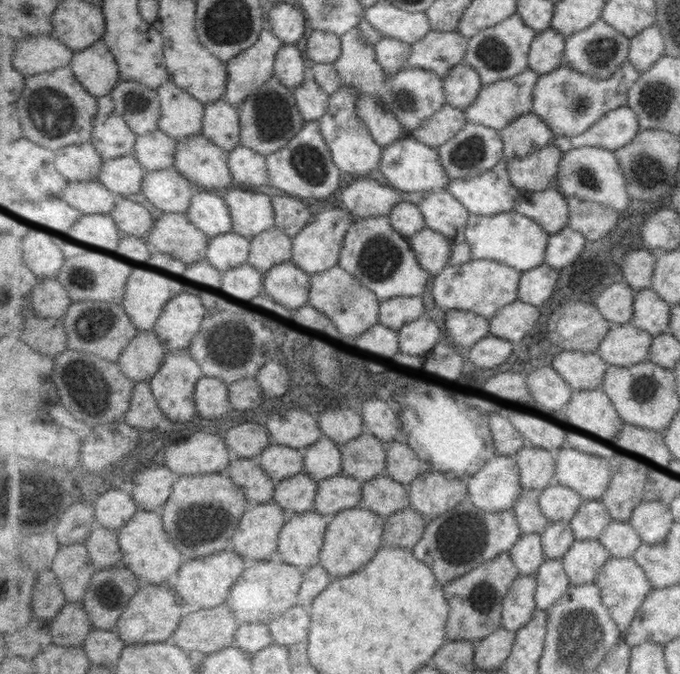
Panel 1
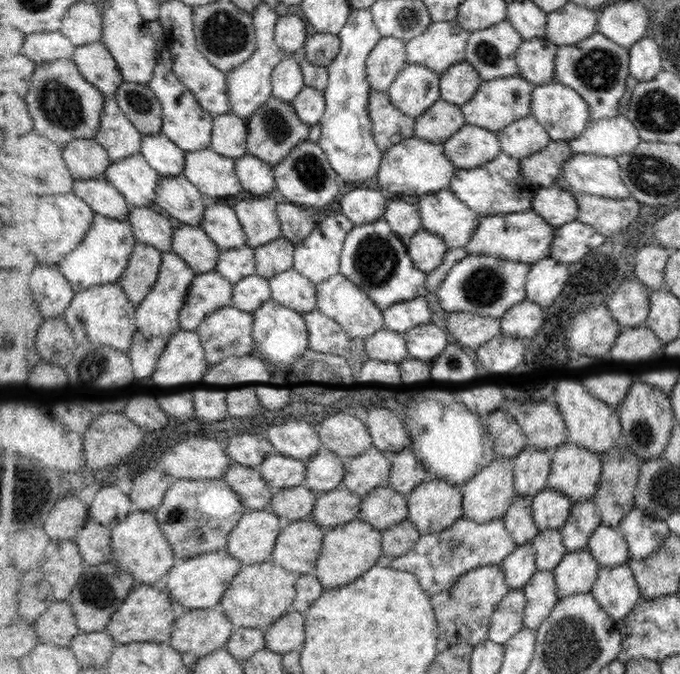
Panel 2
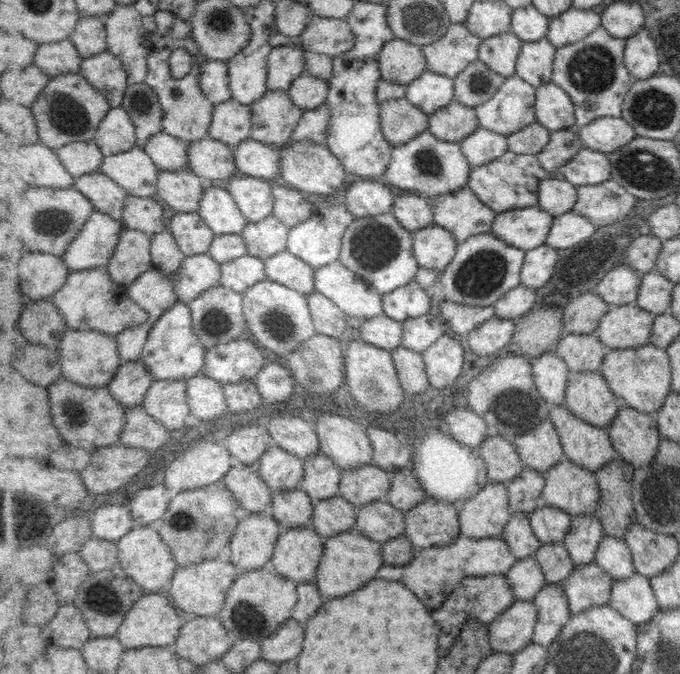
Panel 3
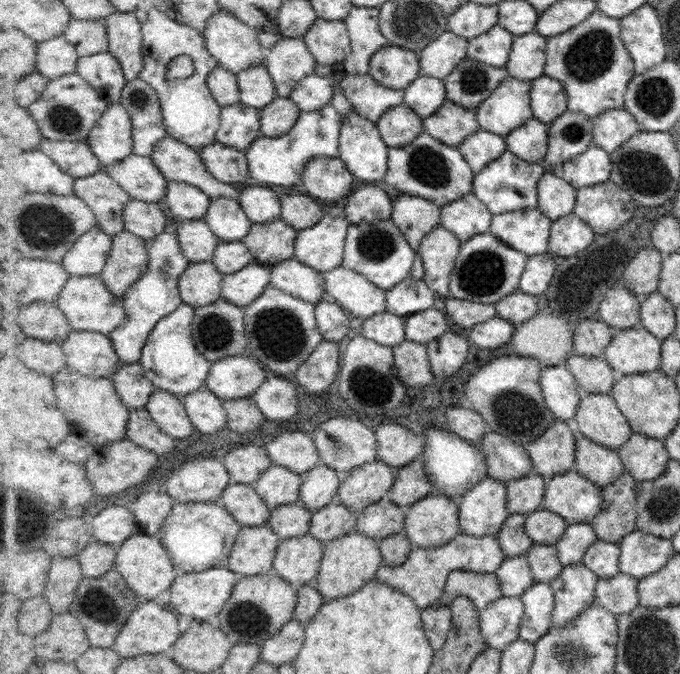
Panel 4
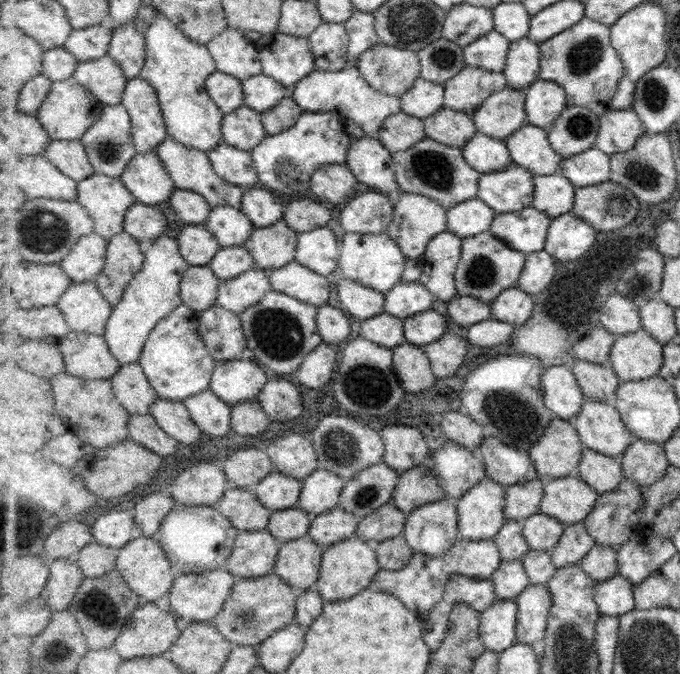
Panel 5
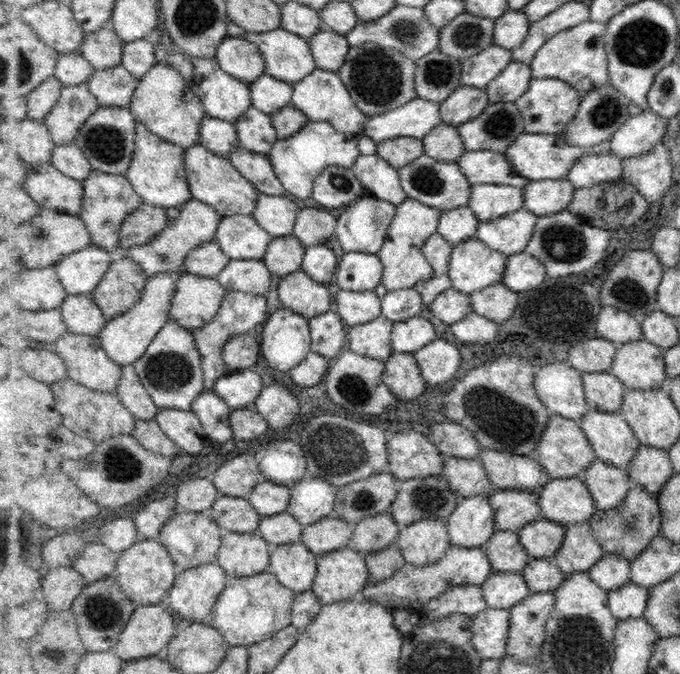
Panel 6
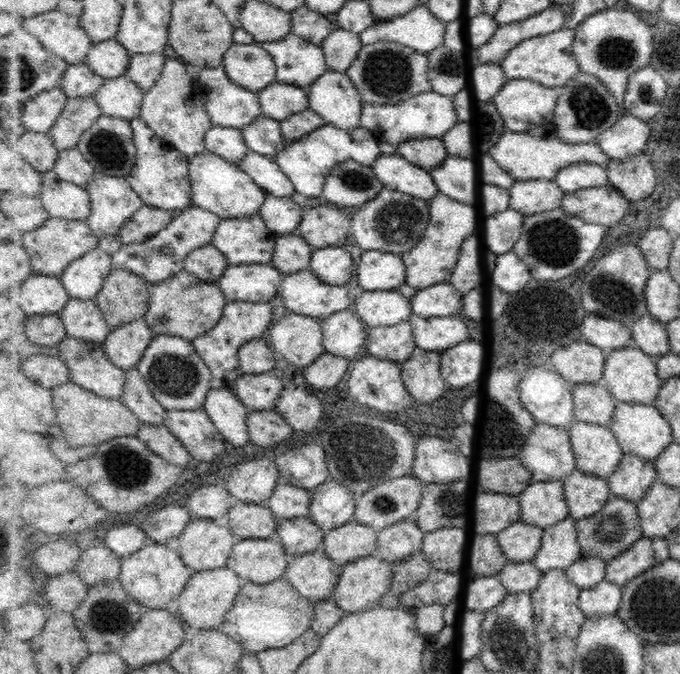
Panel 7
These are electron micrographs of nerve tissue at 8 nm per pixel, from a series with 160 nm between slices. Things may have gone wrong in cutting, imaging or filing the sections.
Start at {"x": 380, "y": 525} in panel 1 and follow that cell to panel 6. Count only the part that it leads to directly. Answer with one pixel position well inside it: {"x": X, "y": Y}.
{"x": 342, "y": 576}

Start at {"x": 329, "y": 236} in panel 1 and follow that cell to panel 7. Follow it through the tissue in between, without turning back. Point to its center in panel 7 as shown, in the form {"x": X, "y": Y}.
{"x": 334, "y": 265}

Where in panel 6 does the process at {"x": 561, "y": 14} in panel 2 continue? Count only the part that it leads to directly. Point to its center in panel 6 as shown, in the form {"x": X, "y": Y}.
{"x": 571, "y": 14}

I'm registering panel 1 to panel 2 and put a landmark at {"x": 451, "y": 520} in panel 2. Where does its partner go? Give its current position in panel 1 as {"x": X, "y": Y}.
{"x": 454, "y": 512}

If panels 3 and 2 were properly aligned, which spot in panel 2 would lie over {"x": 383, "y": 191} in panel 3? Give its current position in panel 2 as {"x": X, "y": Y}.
{"x": 376, "y": 202}

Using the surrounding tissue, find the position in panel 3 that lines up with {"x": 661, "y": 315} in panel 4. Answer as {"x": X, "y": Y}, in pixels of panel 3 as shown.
{"x": 658, "y": 297}

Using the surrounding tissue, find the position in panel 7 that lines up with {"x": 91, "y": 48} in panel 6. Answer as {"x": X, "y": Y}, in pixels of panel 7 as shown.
{"x": 93, "y": 55}

